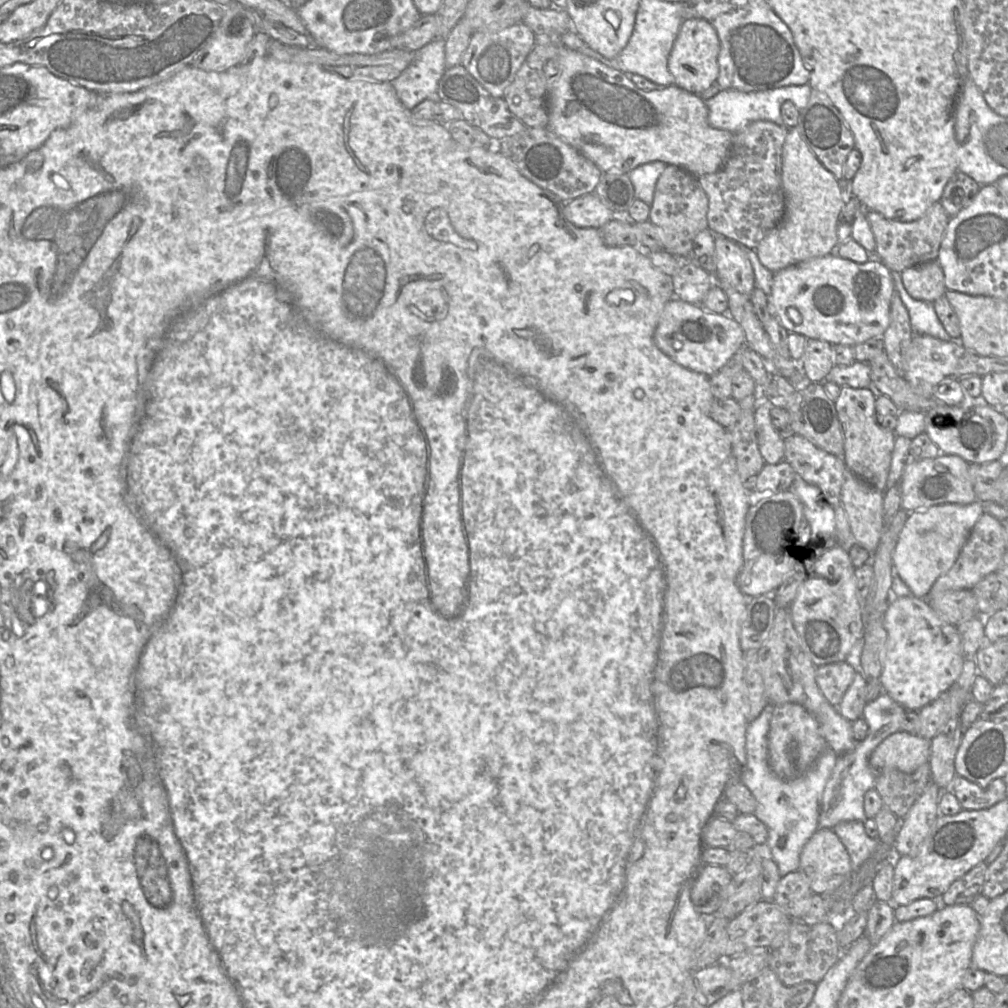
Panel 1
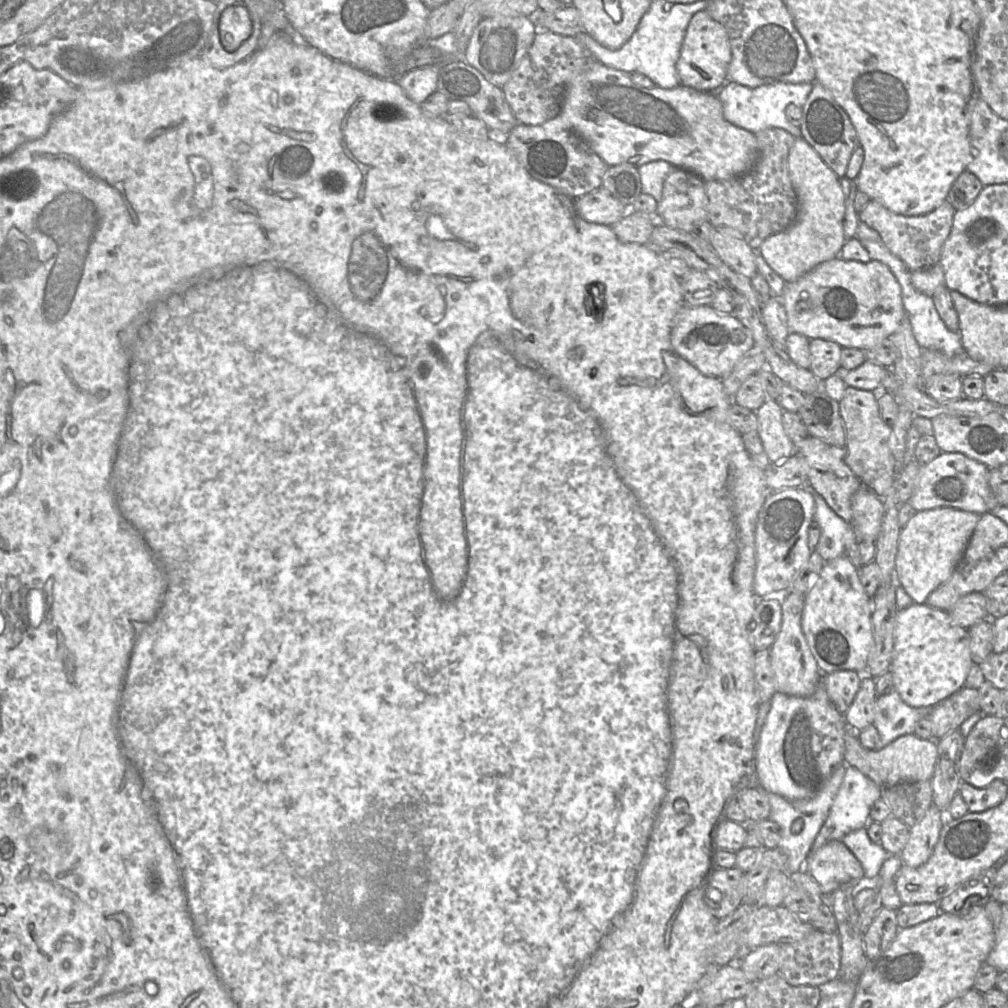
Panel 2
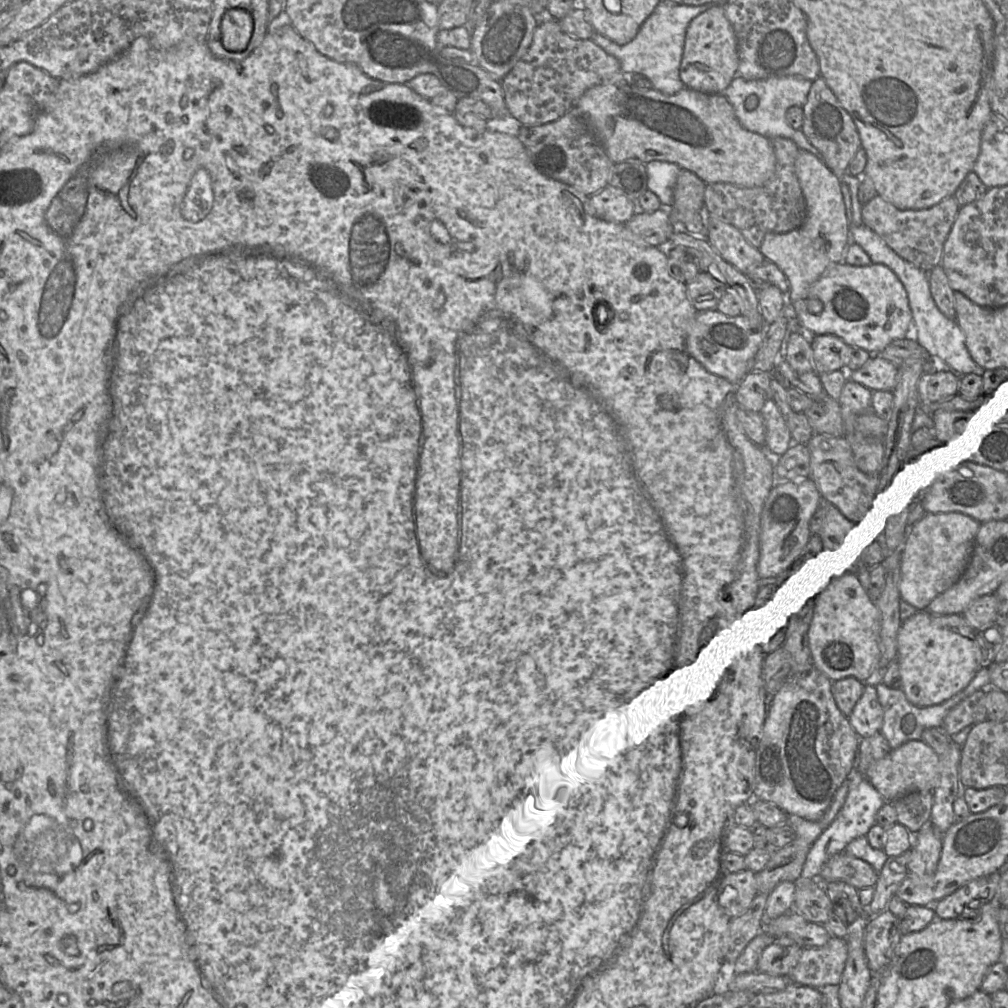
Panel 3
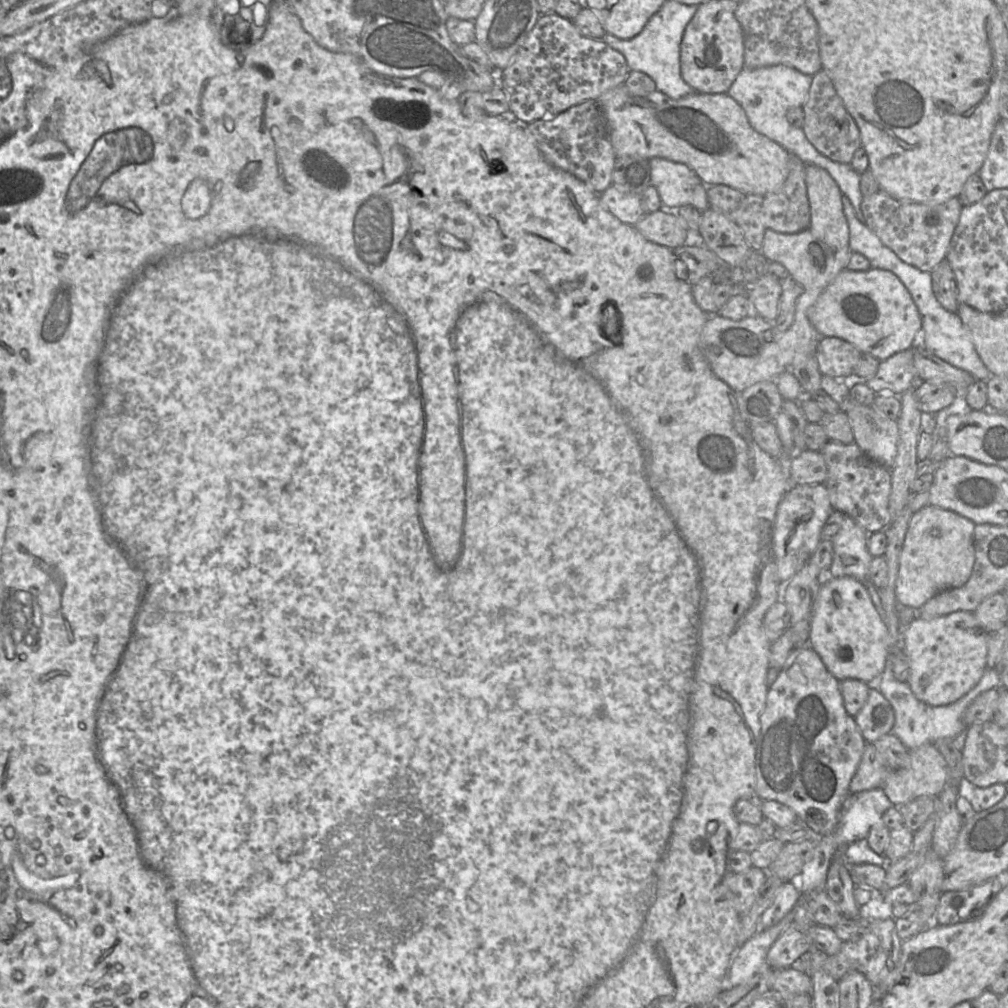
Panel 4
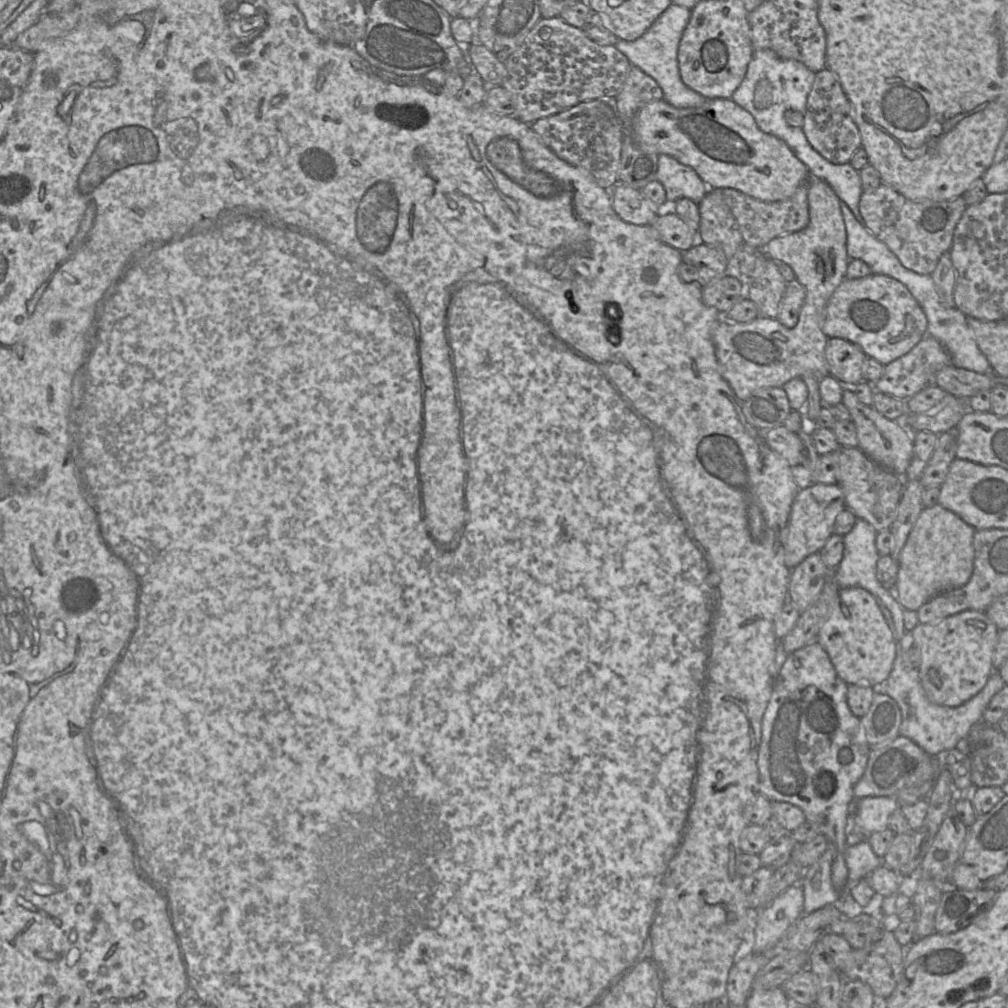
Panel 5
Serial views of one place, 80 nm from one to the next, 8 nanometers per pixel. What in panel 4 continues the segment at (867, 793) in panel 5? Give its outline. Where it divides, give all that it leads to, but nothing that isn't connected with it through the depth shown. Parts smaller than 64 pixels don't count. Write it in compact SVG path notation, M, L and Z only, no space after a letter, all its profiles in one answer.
M892 733L884 735L874 742L866 742L859 766L850 782L850 793L882 788L886 778L895 771L907 766L909 749Z

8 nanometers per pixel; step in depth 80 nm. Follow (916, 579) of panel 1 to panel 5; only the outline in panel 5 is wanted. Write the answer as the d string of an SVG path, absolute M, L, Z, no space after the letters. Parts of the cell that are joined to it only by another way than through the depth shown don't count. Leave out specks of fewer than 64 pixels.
M940 504L923 508L898 557L894 593L904 609L917 611L932 596L964 586L973 572L975 529Z

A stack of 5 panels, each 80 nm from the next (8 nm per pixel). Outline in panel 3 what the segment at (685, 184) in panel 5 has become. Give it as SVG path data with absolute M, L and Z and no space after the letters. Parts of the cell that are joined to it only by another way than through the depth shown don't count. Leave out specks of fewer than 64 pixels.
M650 161L645 164L647 189L652 191L663 206L671 206L673 192L681 168L672 162Z

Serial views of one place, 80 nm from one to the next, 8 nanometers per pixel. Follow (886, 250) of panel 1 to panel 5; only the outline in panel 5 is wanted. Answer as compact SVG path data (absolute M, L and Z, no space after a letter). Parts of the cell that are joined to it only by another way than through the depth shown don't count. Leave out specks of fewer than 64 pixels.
M883 182L874 191L863 192L859 202L859 210L866 229L884 242L904 267L919 274L931 274L940 257L950 251L955 228L966 207L967 204L962 196L943 201L910 200Z

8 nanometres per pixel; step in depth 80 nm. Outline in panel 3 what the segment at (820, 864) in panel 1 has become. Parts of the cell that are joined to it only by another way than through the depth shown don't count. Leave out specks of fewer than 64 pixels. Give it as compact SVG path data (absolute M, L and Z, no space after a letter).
M845 851L833 855L819 875L819 880L823 884L840 881L857 889L874 887L877 879L878 873L869 863Z

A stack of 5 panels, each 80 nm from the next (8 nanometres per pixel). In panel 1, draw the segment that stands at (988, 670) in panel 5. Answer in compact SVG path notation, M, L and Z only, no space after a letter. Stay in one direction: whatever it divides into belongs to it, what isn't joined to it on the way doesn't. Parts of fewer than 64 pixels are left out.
M890 597L884 613L886 655L879 677L885 693L906 709L919 711L948 690L962 672L965 660L960 634L925 598Z

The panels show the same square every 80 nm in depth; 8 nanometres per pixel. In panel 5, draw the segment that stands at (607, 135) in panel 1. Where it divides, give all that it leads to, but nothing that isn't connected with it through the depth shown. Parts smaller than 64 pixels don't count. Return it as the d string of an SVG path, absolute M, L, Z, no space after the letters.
M715 98L706 100L700 107L676 108L671 106L664 99L646 104L638 110L629 124L629 132L637 146L646 153L667 154L678 162L692 167L702 181L713 188L733 188L739 190L757 200L763 202L781 201L790 197L797 188L804 182L808 183L811 177L807 167L795 156L791 148L780 138L765 133L758 127L754 117L745 109L737 105L731 98Z

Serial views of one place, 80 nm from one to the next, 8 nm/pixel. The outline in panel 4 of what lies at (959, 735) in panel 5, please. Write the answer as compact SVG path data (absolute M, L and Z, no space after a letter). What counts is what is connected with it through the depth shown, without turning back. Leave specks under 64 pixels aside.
M891 652L886 661L885 669L874 687L890 702L894 710L895 723L891 733L897 736L908 748L913 749L923 744L934 744L939 738L955 738L967 729L963 723L963 714L970 703L982 692L1001 686L999 673L995 668L986 668L979 682L957 701L943 706L930 706L918 700L907 682L898 681L893 675L893 655Z

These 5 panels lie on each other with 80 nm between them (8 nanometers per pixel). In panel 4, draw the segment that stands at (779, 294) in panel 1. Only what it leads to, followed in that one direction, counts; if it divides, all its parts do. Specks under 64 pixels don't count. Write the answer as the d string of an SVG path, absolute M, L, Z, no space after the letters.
M873 267L867 271L852 271L848 269L840 271L809 308L808 318L820 337L839 337L854 345L860 352L869 353L879 361L885 360L897 352L912 348L922 333L922 317L907 288L893 272Z

